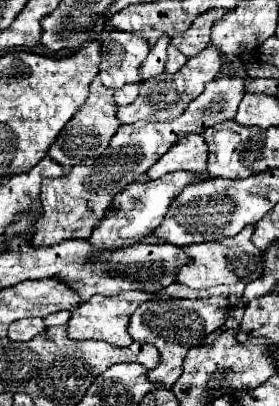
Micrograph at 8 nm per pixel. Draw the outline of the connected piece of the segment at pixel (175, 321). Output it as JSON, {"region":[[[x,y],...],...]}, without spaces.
{"region":[[[166,299],[166,301],[148,301],[142,303],[128,323],[128,333],[134,341],[144,341],[154,345],[160,351],[160,363],[156,369],[148,371],[150,381],[154,381],[156,387],[172,389],[172,385],[182,375],[182,361],[186,353],[194,345],[202,345],[206,335],[222,327],[226,319],[226,309],[216,305],[206,305],[190,299]]]}

